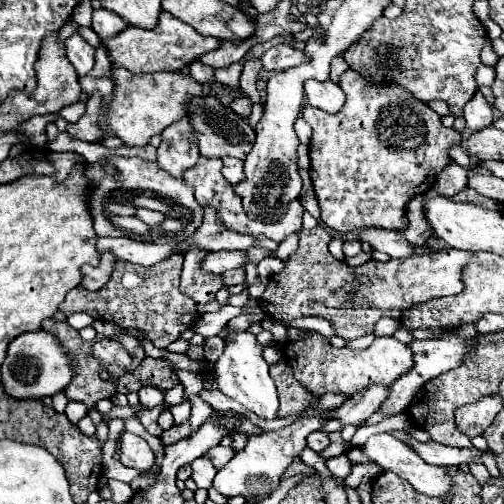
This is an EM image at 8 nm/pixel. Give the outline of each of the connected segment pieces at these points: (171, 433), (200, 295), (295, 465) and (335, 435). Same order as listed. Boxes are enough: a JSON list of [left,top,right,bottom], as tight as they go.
[[161,422,190,446],[180,249,224,313],[284,457,316,479],[320,431,350,460]]

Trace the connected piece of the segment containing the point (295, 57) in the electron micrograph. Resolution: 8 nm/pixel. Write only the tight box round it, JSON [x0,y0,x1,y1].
[262,45,304,71]

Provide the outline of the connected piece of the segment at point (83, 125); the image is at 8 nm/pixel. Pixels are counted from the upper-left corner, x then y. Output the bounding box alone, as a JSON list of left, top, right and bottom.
[66,91,104,143]

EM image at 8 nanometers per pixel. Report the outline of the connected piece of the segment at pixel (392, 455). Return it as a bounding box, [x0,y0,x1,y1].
[362,433,452,499]

